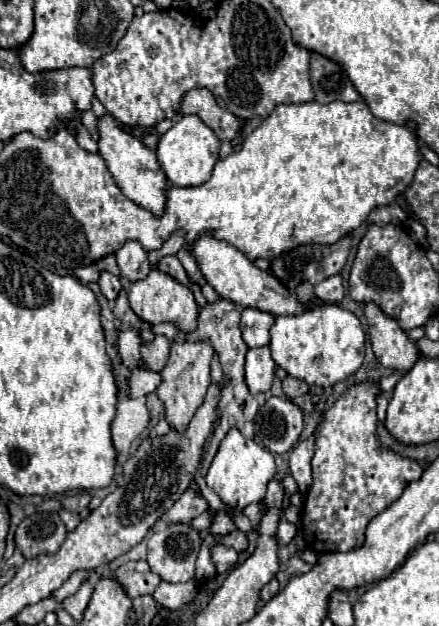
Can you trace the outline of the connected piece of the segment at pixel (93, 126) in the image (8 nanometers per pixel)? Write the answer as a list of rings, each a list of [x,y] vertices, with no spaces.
[[[88,110],[88,112],[84,112],[84,114],[82,114],[82,124],[88,128],[90,136],[98,142],[98,140],[100,140],[100,134],[98,134],[98,118],[94,116],[94,112],[92,112],[92,110]]]

